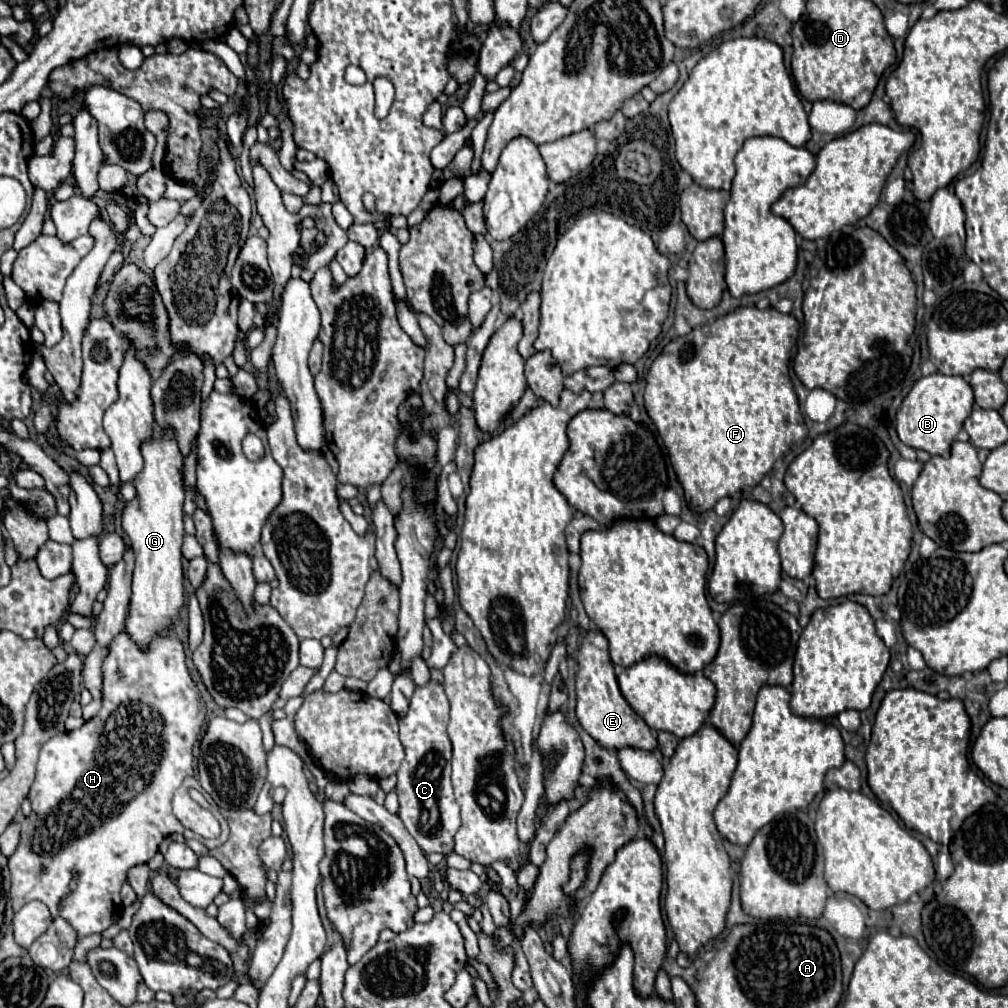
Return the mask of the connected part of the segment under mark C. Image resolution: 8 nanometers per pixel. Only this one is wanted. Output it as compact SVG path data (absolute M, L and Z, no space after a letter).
M430 679L426 685L418 685L410 699L404 717L398 717L402 727L400 741L406 749L406 757L398 771L398 817L416 839L424 853L448 855L454 851L454 835L460 829L460 805L454 799L450 785L450 759L452 743L446 733L450 721L450 701L444 693L444 685Z

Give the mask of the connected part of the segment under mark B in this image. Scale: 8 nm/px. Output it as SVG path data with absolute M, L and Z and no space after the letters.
M942 373L920 377L898 409L896 415L898 437L902 439L902 443L914 449L928 451L930 455L948 457L952 441L960 433L966 417L972 411L972 405L974 405L972 389L962 377L948 377Z

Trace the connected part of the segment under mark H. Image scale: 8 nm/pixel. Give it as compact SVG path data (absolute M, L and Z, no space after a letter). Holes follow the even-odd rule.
M120 633L110 645L102 673L104 699L98 715L80 729L58 733L42 745L36 779L30 787L32 813L22 821L18 849L8 857L14 911L22 909L28 901L38 899L50 909L52 917L62 915L74 927L78 939L102 933L122 917L120 887L126 881L128 869L148 863L164 837L182 833L186 839L198 839L210 849L228 839L228 825L222 825L222 835L218 839L204 839L184 829L172 813L174 791L194 773L192 747L206 715L198 687L186 669L186 655L180 639L174 633L170 637L154 637L150 649L140 651L126 633ZM74 875L78 875L78 887L76 891L70 891L68 883Z

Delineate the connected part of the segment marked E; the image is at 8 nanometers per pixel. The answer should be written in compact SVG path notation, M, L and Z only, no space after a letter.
M600 631L584 635L576 661L578 661L576 717L580 725L584 727L584 731L590 733L598 745L610 751L618 751L622 749L622 745L630 745L630 747L644 749L644 751L654 751L658 743L652 737L650 727L644 723L644 719L638 713L632 711L632 707L626 703L626 699L620 693L614 667L610 661L610 653L608 653L608 639Z

